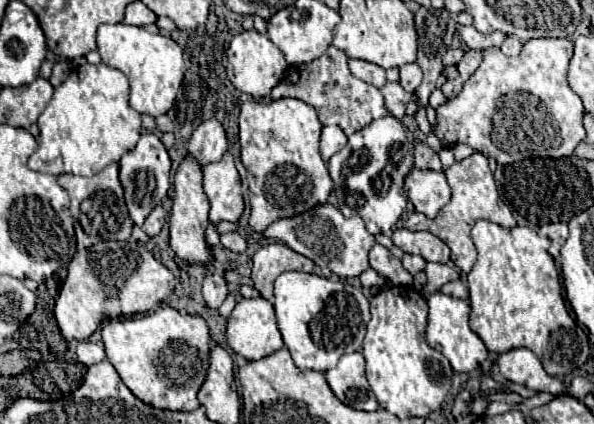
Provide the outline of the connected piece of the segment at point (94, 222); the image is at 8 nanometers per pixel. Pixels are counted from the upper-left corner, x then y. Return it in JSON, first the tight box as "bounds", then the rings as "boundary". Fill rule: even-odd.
{"bounds":[57,162,131,240],"boundary":[[[113,162],[107,168],[103,168],[99,174],[95,176],[73,176],[73,174],[61,174],[57,176],[59,184],[69,192],[71,198],[71,214],[77,216],[77,220],[81,222],[83,230],[89,236],[99,236],[101,240],[127,240],[129,232],[131,232],[131,218],[123,200],[123,188],[121,182],[117,178],[119,174],[119,166]]]}

